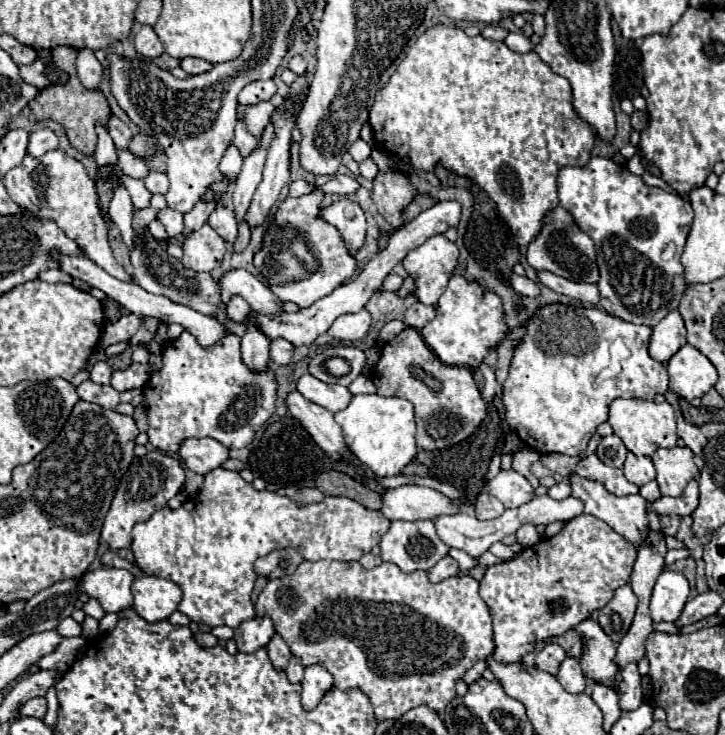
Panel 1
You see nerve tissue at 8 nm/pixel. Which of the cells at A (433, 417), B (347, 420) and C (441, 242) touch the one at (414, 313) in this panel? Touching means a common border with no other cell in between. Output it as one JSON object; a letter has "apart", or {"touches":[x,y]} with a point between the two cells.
{"A":{"touches":[412,327]},"B":"apart","C":{"touches":[427,304]}}

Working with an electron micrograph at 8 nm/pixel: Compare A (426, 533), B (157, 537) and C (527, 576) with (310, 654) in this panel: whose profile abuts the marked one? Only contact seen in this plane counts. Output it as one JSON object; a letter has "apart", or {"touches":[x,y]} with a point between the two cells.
{"A":{"touches":[402,570]},"B":{"touches":[330,559]},"C":{"touches":[490,616]}}

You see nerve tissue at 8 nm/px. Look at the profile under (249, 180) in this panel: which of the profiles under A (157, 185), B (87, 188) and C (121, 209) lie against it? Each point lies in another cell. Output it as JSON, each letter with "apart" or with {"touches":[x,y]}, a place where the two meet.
{"A":"apart","B":"apart","C":"apart"}

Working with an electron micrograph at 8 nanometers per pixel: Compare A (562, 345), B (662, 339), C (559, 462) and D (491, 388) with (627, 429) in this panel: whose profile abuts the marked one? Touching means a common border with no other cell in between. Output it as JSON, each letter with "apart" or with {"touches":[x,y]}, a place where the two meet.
{"A":{"touches":[625,398]},"B":"apart","C":"apart","D":"apart"}

